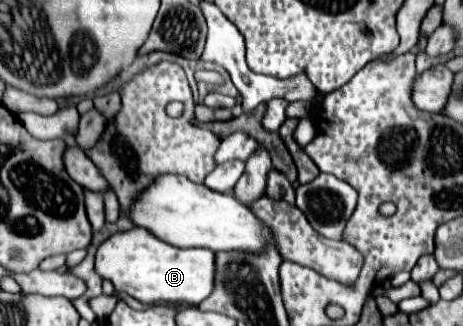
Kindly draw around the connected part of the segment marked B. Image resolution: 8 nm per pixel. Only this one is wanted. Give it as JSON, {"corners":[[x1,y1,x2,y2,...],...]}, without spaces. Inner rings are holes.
{"corners":[[132,228,128,232,120,232,110,236,106,242,100,244,96,252,96,272,102,278,112,280,116,292,126,292,132,298,140,300,142,304,154,302,186,302,198,306,214,292,214,262,216,254,206,248,176,248,160,238,156,238,150,230]]}

